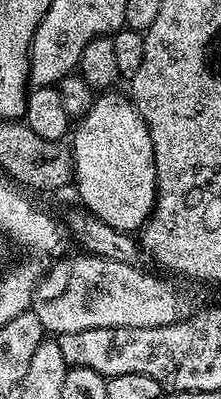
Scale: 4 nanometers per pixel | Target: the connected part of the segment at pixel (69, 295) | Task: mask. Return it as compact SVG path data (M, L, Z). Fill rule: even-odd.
M81 255L51 263L50 271L34 291L32 310L47 333L59 337L101 328L155 328L175 324L191 315L190 300L176 285L150 272L141 272L138 264Z

